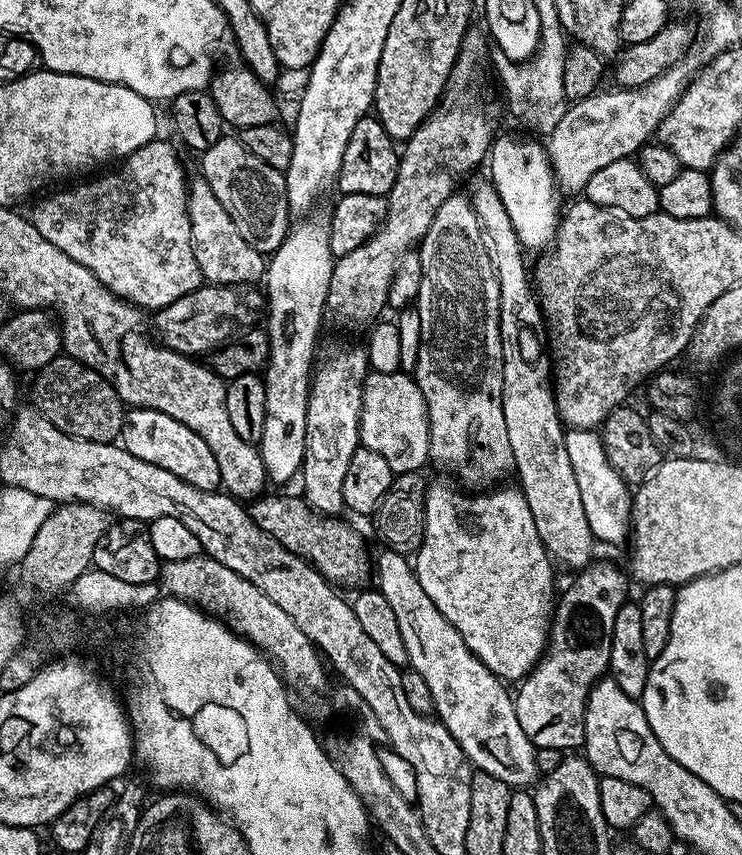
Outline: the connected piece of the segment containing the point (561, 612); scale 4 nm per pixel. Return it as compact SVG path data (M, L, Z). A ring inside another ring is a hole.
M593 562L577 576L555 605L546 651L514 692L518 722L536 749L583 749L588 695L608 672L614 618L629 599L624 576L612 564Z

